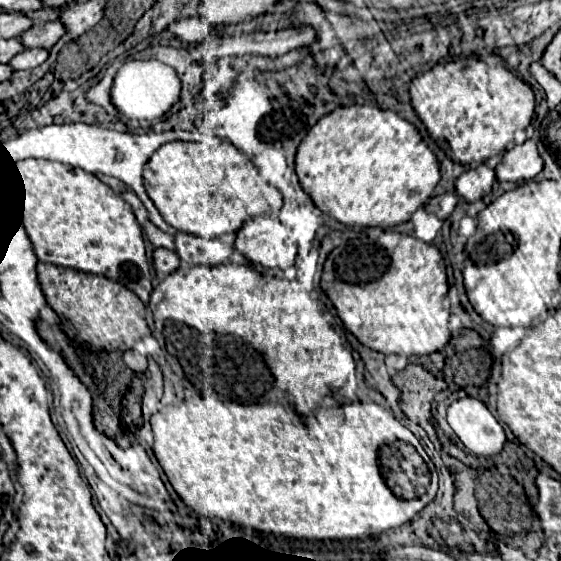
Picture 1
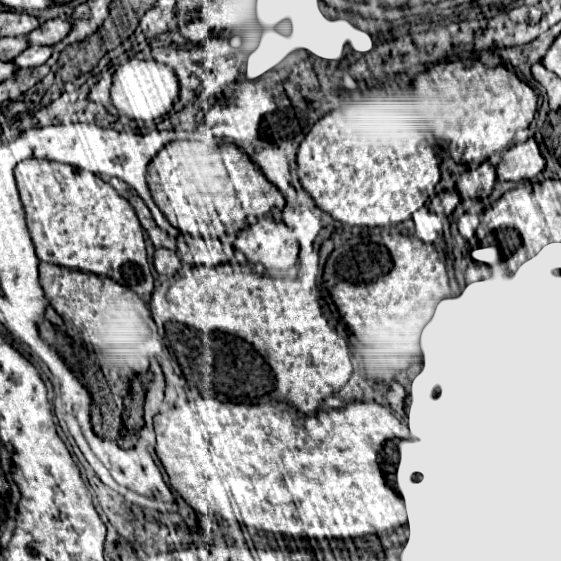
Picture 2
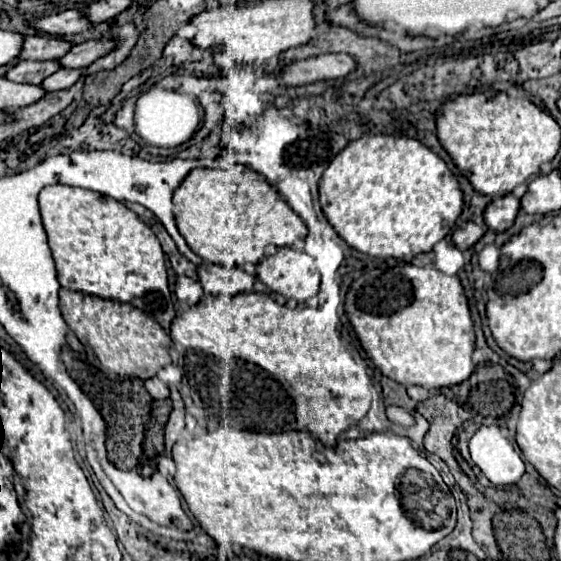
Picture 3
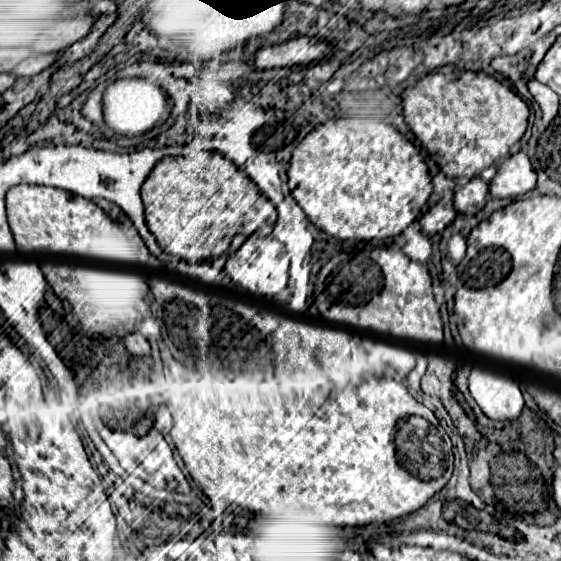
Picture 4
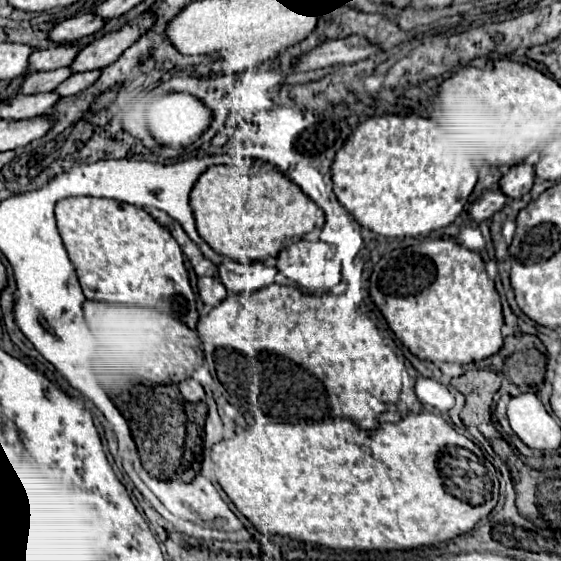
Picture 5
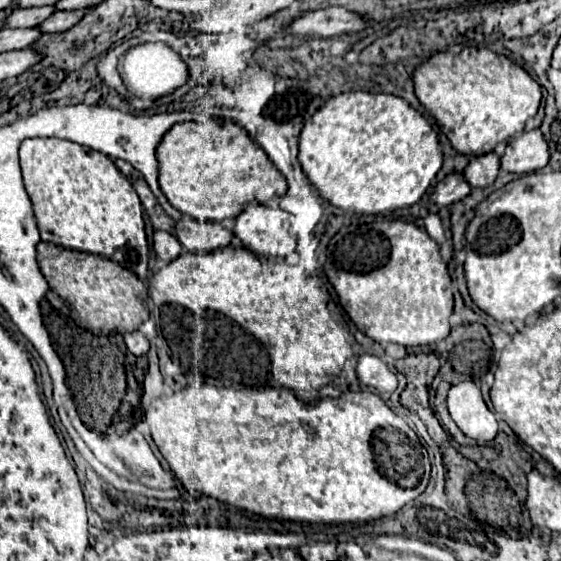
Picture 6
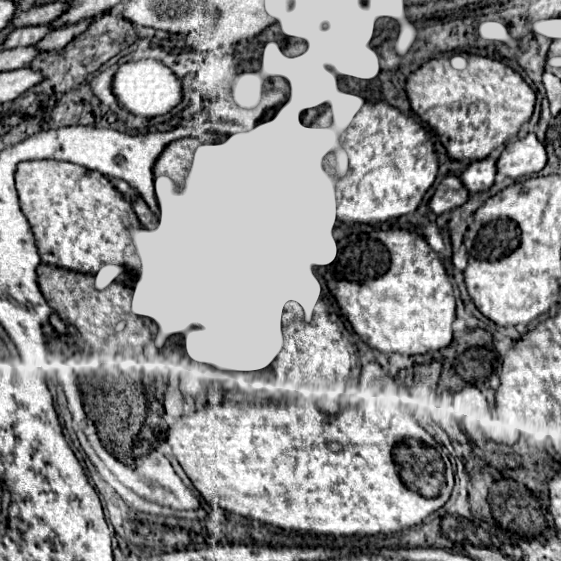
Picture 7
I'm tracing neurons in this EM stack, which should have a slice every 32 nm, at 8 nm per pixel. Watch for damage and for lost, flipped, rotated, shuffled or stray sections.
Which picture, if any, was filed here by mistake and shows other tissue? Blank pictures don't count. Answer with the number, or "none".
none

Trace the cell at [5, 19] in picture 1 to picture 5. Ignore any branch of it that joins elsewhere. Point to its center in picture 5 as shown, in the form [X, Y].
[60, 56]

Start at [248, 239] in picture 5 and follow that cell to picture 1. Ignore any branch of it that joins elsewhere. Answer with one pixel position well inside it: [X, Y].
[209, 189]

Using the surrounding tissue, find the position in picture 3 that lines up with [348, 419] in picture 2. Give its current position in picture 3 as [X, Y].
[365, 450]

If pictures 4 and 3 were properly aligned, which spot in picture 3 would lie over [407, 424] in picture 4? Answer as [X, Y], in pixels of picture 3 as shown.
[412, 476]

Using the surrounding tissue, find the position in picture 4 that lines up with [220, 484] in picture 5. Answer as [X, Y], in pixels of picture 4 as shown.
[176, 443]

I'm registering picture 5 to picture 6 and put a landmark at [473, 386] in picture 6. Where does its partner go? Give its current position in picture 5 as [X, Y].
[533, 395]

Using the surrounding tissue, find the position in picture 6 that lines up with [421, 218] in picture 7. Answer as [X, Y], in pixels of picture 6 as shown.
[424, 210]

